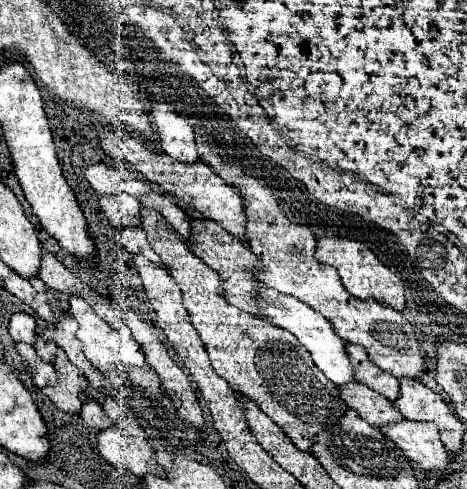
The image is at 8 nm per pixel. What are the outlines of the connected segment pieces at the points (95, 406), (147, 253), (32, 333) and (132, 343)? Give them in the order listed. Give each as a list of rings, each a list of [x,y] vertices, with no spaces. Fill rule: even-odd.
[[[86,399],[84,405],[82,405],[82,411],[80,411],[80,417],[90,425],[94,427],[96,431],[102,431],[102,429],[110,429],[112,427],[112,421],[110,417],[104,413],[104,409],[100,407],[100,403],[96,399]]]
[[[126,227],[120,231],[120,243],[130,251],[130,253],[136,253],[136,255],[142,255],[146,257],[148,261],[164,267],[164,263],[160,261],[160,255],[156,255],[144,235],[144,229],[142,227]]]
[[[14,313],[10,319],[10,335],[12,339],[24,341],[28,345],[36,343],[36,319],[28,313]]]
[[[72,295],[70,297],[70,313],[78,321],[78,325],[80,325],[76,337],[84,345],[84,355],[86,355],[86,359],[96,369],[100,369],[100,371],[106,371],[106,367],[142,367],[144,369],[148,365],[144,349],[136,343],[136,339],[132,339],[130,335],[124,335],[124,333],[116,331],[112,325],[108,325],[106,321],[102,321],[96,315],[96,311],[92,311],[92,307],[84,299]]]

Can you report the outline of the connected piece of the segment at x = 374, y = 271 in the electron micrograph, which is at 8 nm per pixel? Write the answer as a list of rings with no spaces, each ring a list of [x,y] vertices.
[[[320,237],[318,245],[316,245],[316,259],[320,263],[332,265],[338,271],[342,285],[346,287],[346,291],[352,297],[356,297],[356,299],[372,297],[380,303],[394,307],[394,309],[402,309],[406,305],[402,281],[362,241],[344,239],[344,237]]]

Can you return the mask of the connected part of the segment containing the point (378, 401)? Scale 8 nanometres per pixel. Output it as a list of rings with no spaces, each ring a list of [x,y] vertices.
[[[358,381],[340,387],[340,397],[348,407],[356,409],[358,415],[362,415],[362,419],[366,419],[370,425],[382,427],[404,419],[386,397],[382,397],[380,393]]]

